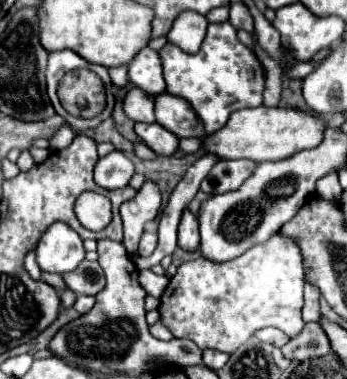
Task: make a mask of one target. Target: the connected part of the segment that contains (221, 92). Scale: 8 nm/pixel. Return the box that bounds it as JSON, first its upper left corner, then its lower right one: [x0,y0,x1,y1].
[159,21,265,133]

